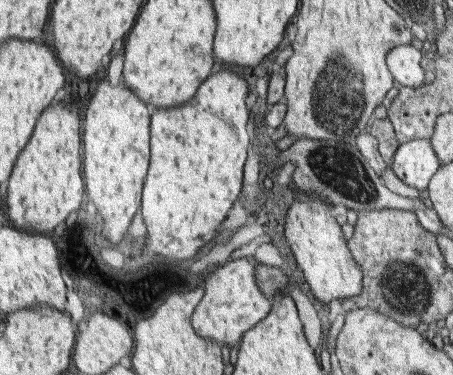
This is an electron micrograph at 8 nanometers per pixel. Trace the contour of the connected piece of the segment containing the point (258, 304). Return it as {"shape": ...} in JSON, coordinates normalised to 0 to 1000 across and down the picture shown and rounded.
{"shape":[[[530,688],[501,699],[494,709],[466,712],[457,728],[446,736],[442,755],[450,768],[450,789],[439,805],[439,816],[430,821],[424,837],[424,872],[430,875],[433,893],[439,893],[450,909],[477,909],[477,915],[494,915],[499,933],[521,923],[547,880],[574,861],[574,853],[589,848],[600,829],[600,805],[574,776],[570,755],[565,755],[565,709],[561,693],[547,688]]]}

